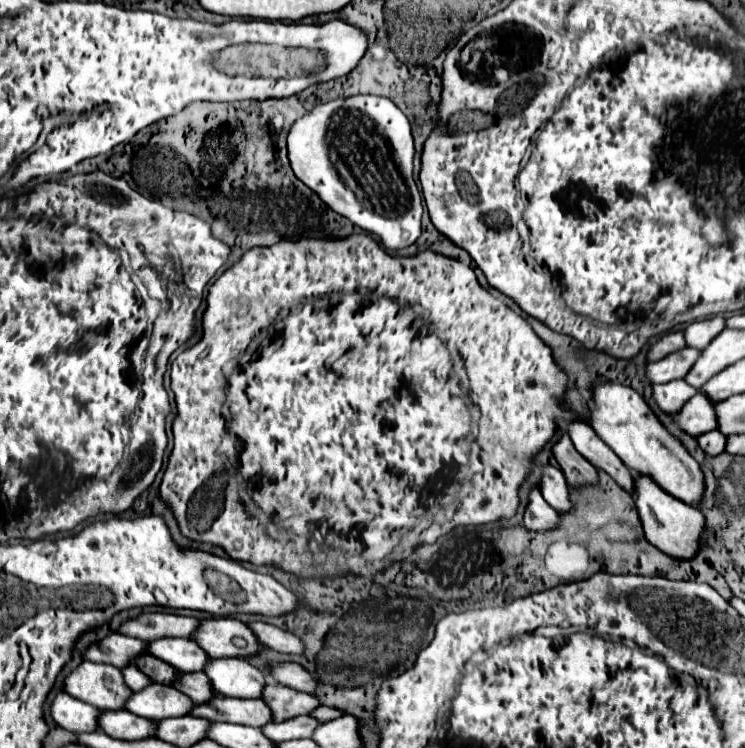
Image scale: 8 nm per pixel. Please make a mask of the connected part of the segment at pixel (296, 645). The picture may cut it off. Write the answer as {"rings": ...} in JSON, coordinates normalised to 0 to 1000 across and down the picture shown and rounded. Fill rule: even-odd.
{"rings":[[[337,832],[334,840],[342,845],[342,850],[348,853],[348,858],[353,864],[361,864],[361,866],[366,866],[372,872],[383,872],[383,874],[404,874],[407,872],[407,858],[385,842],[377,842],[358,832]]]}

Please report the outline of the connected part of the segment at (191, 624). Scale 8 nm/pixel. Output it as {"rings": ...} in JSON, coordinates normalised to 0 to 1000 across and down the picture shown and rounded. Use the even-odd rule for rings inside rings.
{"rings":[[[192,818],[170,832],[162,834],[160,845],[168,850],[187,853],[192,858],[197,856],[211,856],[211,853],[224,853],[224,850],[248,850],[254,853],[256,845],[262,842],[262,826],[243,824],[235,818]]]}

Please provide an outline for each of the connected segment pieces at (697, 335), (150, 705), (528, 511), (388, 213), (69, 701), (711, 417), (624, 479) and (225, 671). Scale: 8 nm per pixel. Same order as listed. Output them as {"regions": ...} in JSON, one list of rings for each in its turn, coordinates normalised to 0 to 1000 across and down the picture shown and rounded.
{"regions":[[[[960,422],[952,428],[941,428],[941,430],[930,430],[919,439],[919,457],[928,465],[949,465],[949,460],[973,439],[973,425]]],[[[205,912],[197,920],[179,925],[170,933],[168,947],[200,963],[219,963],[219,960],[254,955],[254,949],[259,947],[259,939],[251,930],[246,930],[246,925],[235,922],[232,917]]],[[[713,652],[710,658],[710,674],[705,679],[705,693],[702,693],[705,703],[710,709],[737,709],[745,706],[750,698],[750,684],[742,682],[726,663],[723,652]]],[[[468,128],[426,139],[404,155],[385,182],[388,217],[396,235],[415,249],[447,283],[468,291],[485,307],[503,313],[519,334],[538,334],[565,318],[565,259],[554,241],[554,182],[544,152],[514,128]]],[[[77,925],[68,939],[68,960],[93,979],[125,979],[130,976],[133,949],[122,941],[98,936],[90,925]]],[[[936,524],[928,535],[922,535],[922,540],[906,553],[906,567],[911,570],[914,578],[936,586],[952,575],[960,575],[960,548],[957,548],[957,537],[944,529],[941,524]]],[[[777,561],[761,564],[764,586],[777,607],[783,607],[799,626],[812,628],[836,655],[850,660],[850,634],[847,628],[831,615],[831,610],[796,578],[793,570]]],[[[281,880],[275,888],[278,906],[289,925],[310,933],[350,933],[356,906],[348,893],[323,880]]]]}

